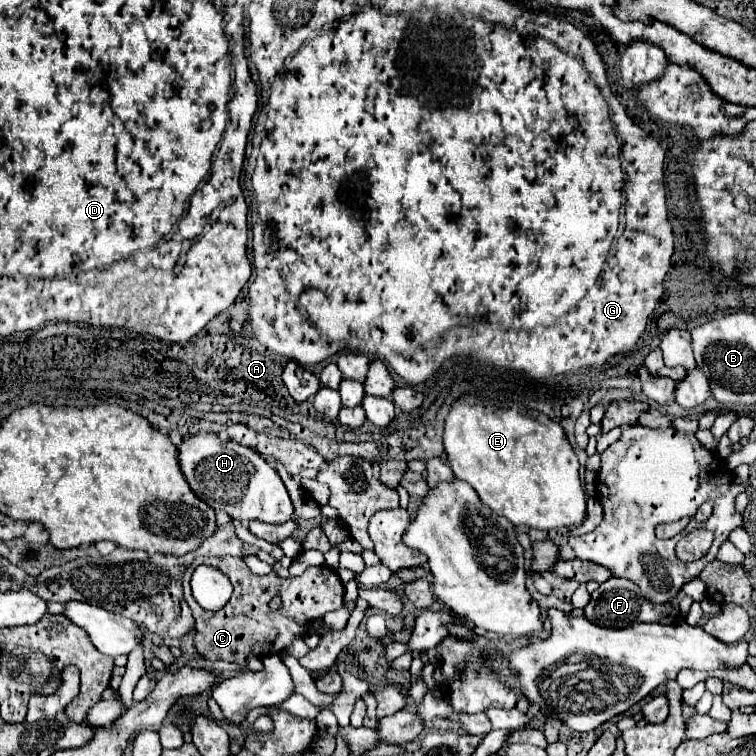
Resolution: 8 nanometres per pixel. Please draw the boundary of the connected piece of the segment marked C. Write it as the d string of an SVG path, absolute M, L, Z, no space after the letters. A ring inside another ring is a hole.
M198 557L194 559L182 579L184 585L184 599L192 609L192 615L196 619L194 631L194 645L198 653L208 661L226 661L242 667L248 671L248 657L264 657L264 655L276 655L282 653L292 645L294 639L304 639L308 633L308 625L312 625L316 619L324 617L330 611L336 611L344 603L344 585L334 569L322 565L322 567L308 567L298 577L282 579L274 573L270 575L254 575L246 563L240 557ZM198 565L212 565L220 569L232 583L234 593L230 601L220 611L206 611L202 609L192 593L190 593L190 571L194 571ZM272 593L278 593L282 597L282 611L272 613L268 609L268 601L272 599Z

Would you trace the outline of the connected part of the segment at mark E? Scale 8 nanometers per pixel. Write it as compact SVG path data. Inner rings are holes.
M462 397L458 399L454 405L452 405L452 411L446 419L446 427L444 427L444 449L446 449L446 455L448 455L448 463L456 475L456 479L460 481L466 481L474 487L474 491L478 493L480 501L484 505L488 505L496 515L502 515L506 517L512 525L526 525L530 529L542 529L542 531L552 531L552 529L562 529L562 527L578 527L580 523L586 521L586 493L582 489L582 481L580 481L580 473L578 473L578 457L572 449L572 445L568 443L566 435L564 435L564 429L550 421L546 415L538 413L538 411L532 411L532 409L526 409L521 411L519 405L512 404L506 408L504 407L486 407L482 405L478 399L474 397Z

